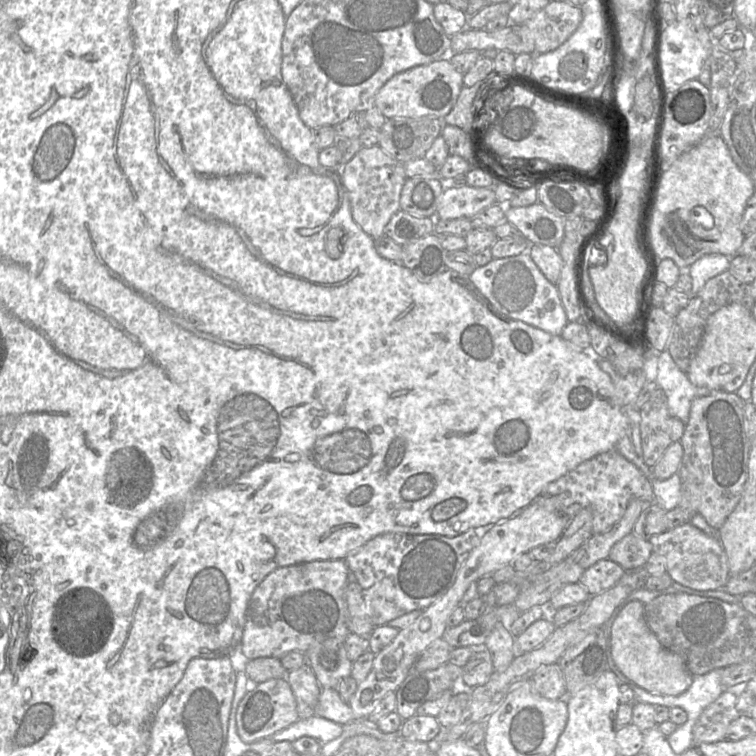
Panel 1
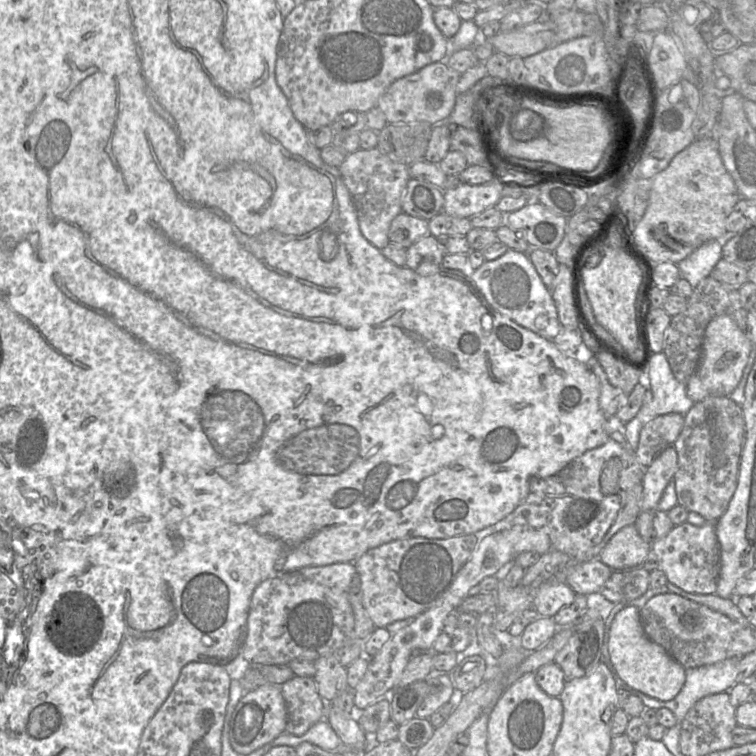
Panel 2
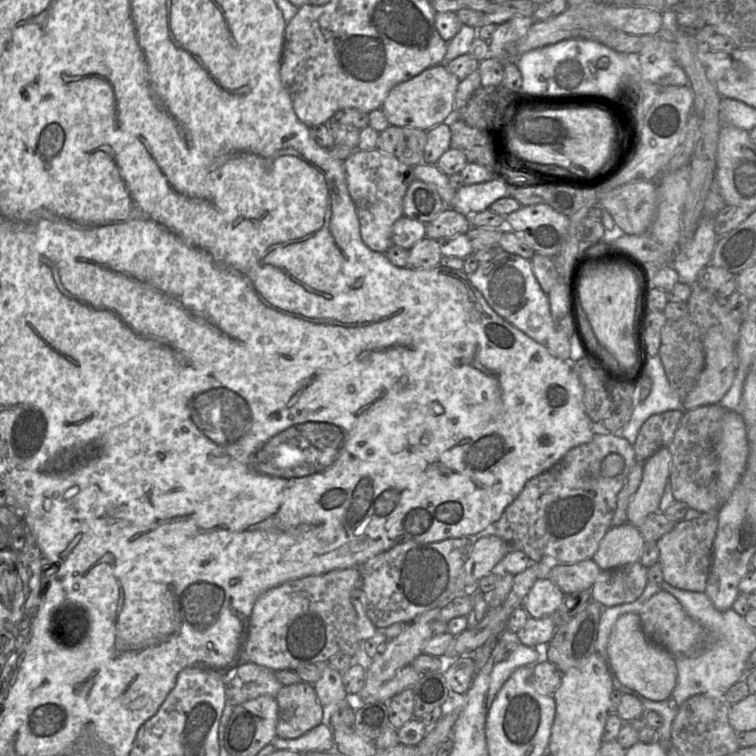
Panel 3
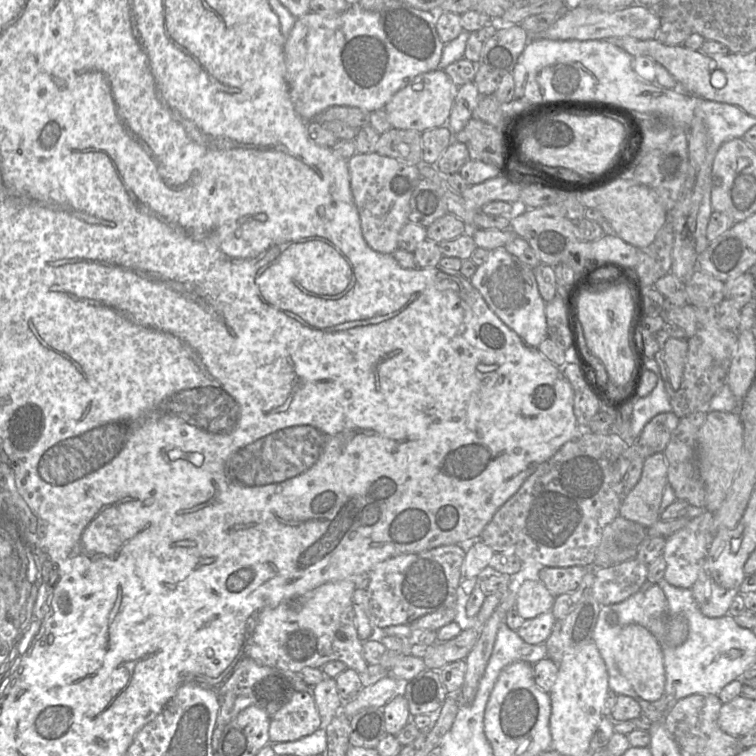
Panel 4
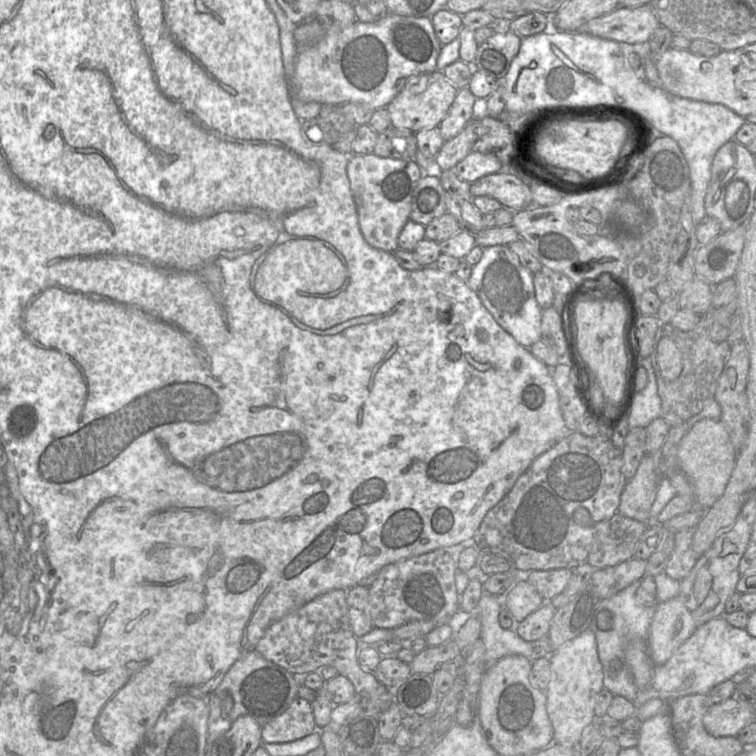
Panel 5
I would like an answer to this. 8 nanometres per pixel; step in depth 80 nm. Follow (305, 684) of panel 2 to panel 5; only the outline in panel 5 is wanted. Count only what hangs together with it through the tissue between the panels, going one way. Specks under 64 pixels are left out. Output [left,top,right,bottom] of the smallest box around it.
[262,696,316,743]

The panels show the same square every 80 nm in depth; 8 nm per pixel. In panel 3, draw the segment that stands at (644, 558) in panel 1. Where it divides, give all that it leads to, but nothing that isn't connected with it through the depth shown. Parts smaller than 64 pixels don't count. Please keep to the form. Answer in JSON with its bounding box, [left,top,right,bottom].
[592,522,645,570]

